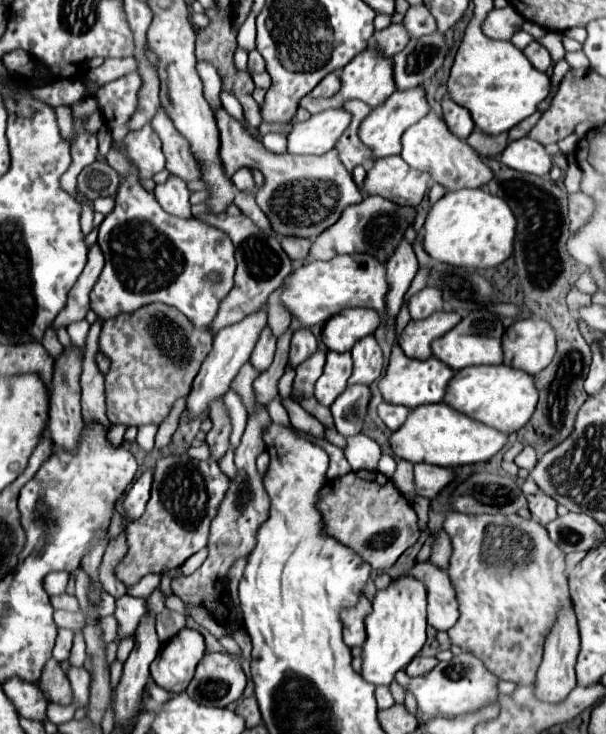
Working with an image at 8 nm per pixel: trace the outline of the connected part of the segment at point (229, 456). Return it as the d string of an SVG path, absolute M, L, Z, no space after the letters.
M230 449L226 452L224 457L221 459L220 468L222 472L230 479L234 479L237 473L236 466L234 465L234 450Z

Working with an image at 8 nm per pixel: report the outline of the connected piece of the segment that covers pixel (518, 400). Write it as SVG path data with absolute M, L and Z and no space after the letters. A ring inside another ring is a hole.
M508 365L464 367L454 373L454 379L448 383L444 403L464 415L470 415L474 421L488 423L494 429L502 429L502 433L514 433L532 417L538 403L538 391L532 375Z

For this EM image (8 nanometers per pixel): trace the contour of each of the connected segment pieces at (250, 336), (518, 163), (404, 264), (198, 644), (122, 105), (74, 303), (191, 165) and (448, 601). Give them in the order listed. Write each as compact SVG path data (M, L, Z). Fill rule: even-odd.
M262 307L256 313L250 313L248 317L244 317L244 321L238 321L236 325L228 325L214 335L212 351L204 359L204 363L200 367L200 373L196 375L192 391L188 395L188 405L186 407L192 415L206 415L208 413L208 403L216 397L222 397L230 389L230 381L236 377L240 367L250 359L250 353L252 353L252 349L254 349L254 345L260 337L260 331L264 327L266 327L266 309Z
M530 137L510 141L504 153L500 155L500 161L506 167L512 167L522 173L530 173L530 175L548 175L552 167L550 155L546 153L544 145L540 145Z
M404 239L400 241L400 245L396 247L396 253L386 261L386 269L388 269L388 283L390 283L390 291L388 291L388 323L392 323L402 307L402 297L410 287L410 281L414 279L416 271L418 271L418 259L412 251L412 245Z
M180 629L168 645L162 645L156 661L152 661L152 679L158 687L170 693L186 691L198 661L204 657L204 649L204 637L196 629Z
M132 71L112 83L102 85L96 93L100 111L104 115L104 123L112 133L112 147L124 147L128 121L138 105L140 85L142 77L136 71Z
M94 243L88 249L88 261L86 261L84 271L80 273L72 291L68 293L66 307L54 319L54 329L60 327L60 325L70 325L70 323L80 321L80 319L86 317L86 313L90 309L90 291L92 291L94 283L98 281L98 277L102 273L102 267L104 267L104 257L102 257L100 247Z
M162 107L152 119L152 129L162 141L162 149L166 155L166 169L178 175L180 179L184 179L186 183L200 181L200 175L198 175L200 165L196 165L196 157L192 157L192 149L188 141L184 141L184 137L176 131L176 127L172 125L172 121L168 119Z
M424 561L416 565L416 575L420 575L428 589L428 625L448 631L458 621L458 601L448 571Z

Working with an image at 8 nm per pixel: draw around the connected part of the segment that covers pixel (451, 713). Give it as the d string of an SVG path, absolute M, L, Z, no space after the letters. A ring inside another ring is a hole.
M460 653L452 657L448 663L438 663L430 673L422 677L408 677L404 671L396 673L396 681L404 687L410 689L418 701L418 707L422 713L430 715L442 715L442 717L456 717L456 715L466 715L474 713L476 709L482 709L484 705L498 703L498 677L494 673L488 673L486 665L470 655L470 653Z

